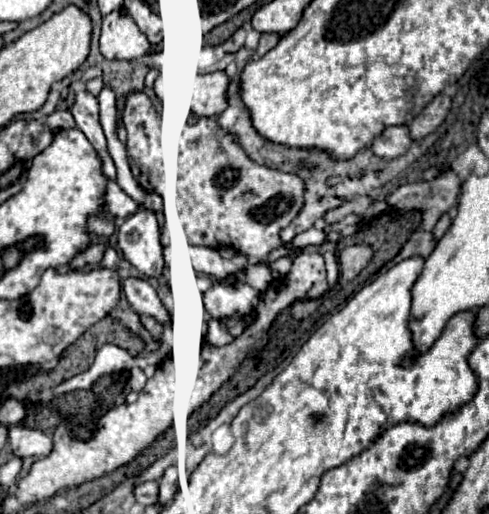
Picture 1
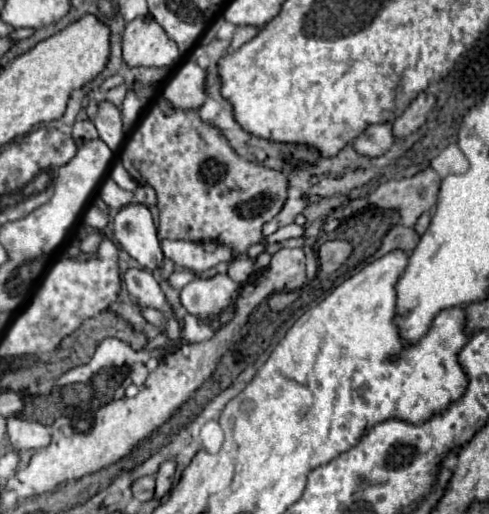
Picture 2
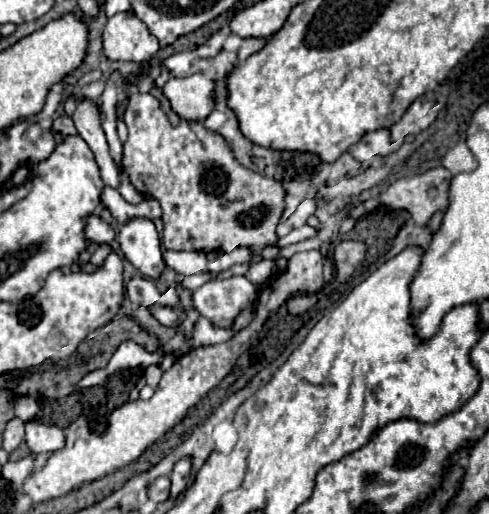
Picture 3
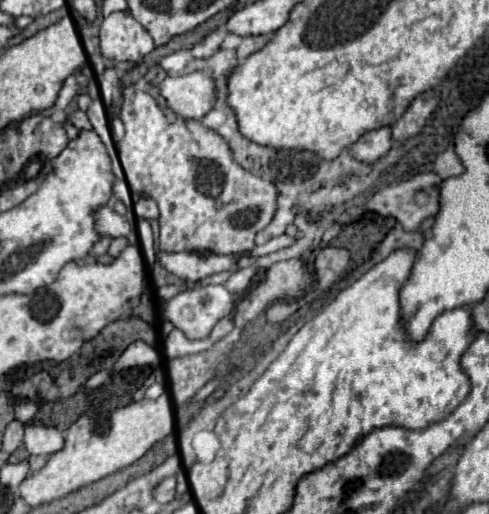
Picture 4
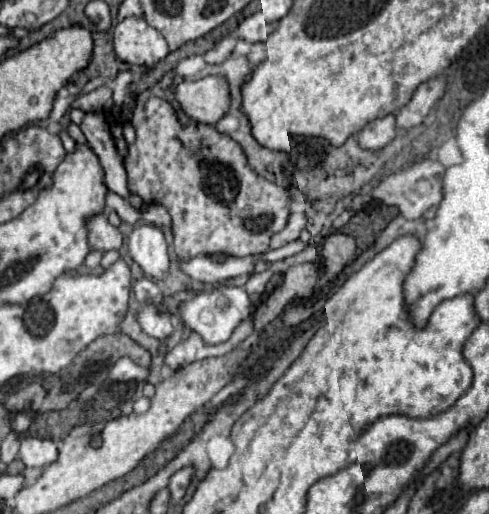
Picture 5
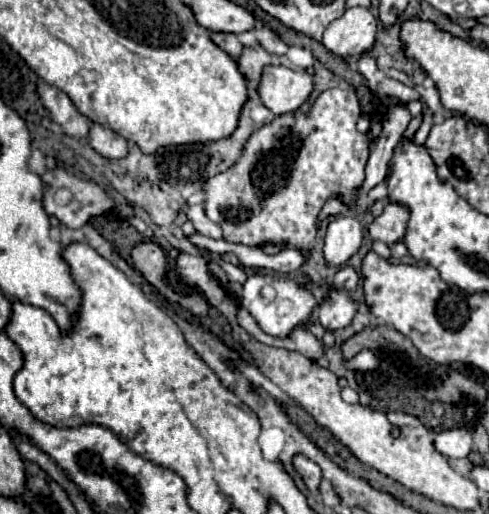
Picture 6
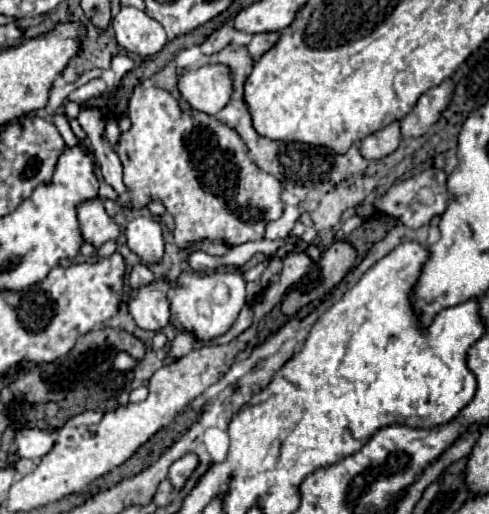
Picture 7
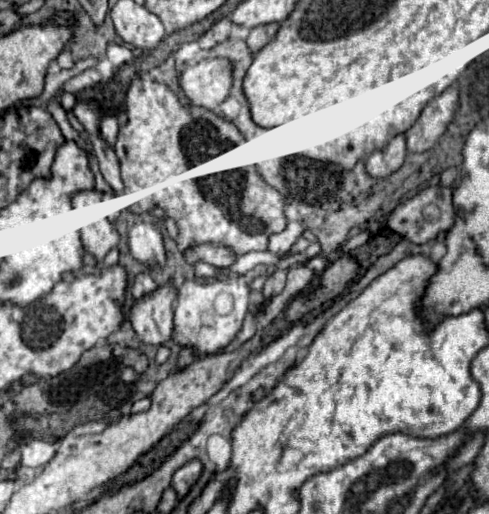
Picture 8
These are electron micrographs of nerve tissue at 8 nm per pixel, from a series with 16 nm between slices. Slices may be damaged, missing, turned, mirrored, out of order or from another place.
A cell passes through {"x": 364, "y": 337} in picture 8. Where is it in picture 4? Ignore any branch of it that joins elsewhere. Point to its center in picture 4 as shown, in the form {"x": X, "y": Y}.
{"x": 349, "y": 372}

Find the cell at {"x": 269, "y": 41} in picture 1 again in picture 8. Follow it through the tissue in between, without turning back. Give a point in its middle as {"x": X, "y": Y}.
{"x": 261, "y": 36}

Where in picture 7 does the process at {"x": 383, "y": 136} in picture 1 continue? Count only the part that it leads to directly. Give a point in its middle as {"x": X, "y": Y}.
{"x": 380, "y": 145}

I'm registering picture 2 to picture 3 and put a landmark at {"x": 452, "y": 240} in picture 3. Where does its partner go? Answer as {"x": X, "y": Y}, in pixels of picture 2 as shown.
{"x": 440, "y": 241}

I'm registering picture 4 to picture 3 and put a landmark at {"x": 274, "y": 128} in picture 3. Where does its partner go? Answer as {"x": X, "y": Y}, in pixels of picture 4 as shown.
{"x": 272, "y": 127}

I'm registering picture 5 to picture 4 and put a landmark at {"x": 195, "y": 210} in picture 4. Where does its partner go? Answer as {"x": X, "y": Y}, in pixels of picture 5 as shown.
{"x": 208, "y": 215}

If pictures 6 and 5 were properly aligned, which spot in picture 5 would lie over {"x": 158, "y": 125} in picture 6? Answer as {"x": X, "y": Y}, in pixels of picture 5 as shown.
{"x": 328, "y": 116}

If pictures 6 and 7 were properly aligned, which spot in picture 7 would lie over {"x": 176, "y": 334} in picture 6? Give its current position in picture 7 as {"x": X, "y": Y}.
{"x": 312, "y": 334}

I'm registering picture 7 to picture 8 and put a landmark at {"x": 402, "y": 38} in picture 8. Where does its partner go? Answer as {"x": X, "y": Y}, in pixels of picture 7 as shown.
{"x": 404, "y": 44}

